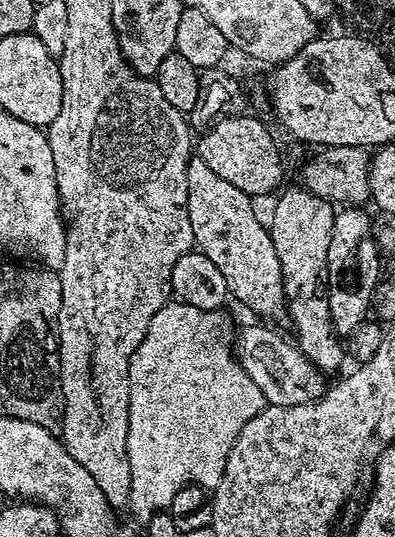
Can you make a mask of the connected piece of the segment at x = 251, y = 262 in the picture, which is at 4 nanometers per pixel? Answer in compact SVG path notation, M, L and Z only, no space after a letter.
M191 158L188 165L188 221L192 221L194 247L224 273L226 290L233 298L235 295L248 310L270 321L273 315L283 314L286 294L276 245L272 245L267 224L258 220L254 203L251 196L224 181L224 177L218 176L204 160Z

